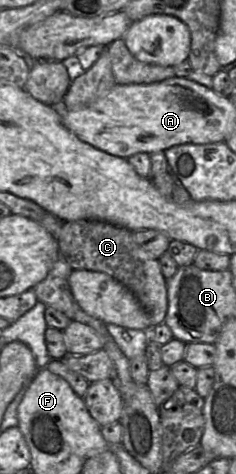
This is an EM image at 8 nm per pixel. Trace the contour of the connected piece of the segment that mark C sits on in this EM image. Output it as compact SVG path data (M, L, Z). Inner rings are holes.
M95 220L64 221L57 235L60 256L73 270L104 272L127 287L147 314L151 328L164 323L167 308L167 279L161 273L158 259L153 259L133 240L132 231Z

